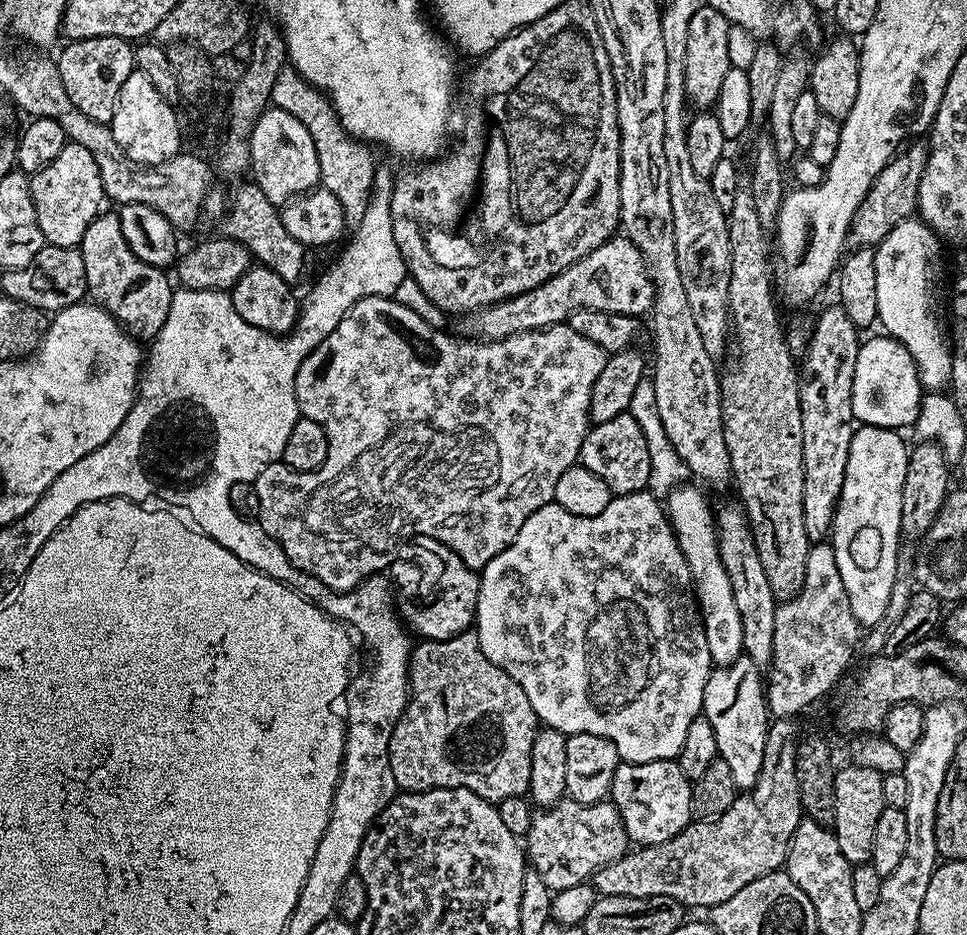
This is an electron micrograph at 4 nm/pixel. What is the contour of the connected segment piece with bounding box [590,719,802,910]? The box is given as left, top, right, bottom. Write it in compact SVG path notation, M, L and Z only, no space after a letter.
M773 719L768 726L766 750L762 754L762 770L758 782L750 789L741 791L732 808L714 820L697 819L690 822L674 838L651 846L640 846L629 850L622 858L602 866L591 878L591 884L600 896L610 897L670 897L685 907L704 907L720 905L731 895L758 877L783 869L788 856L788 847L795 837L797 826L802 819L798 774L796 773L795 719Z

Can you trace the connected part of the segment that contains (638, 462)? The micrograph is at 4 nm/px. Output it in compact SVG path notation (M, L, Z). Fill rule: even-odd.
M629 411L610 418L610 422L592 424L580 447L579 463L590 474L602 478L611 492L617 496L642 492L648 488L651 474L650 450L642 426Z

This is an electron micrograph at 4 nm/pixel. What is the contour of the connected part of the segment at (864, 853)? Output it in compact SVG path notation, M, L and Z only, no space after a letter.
M853 762L837 767L834 778L834 810L836 823L834 833L838 847L847 862L853 866L869 863L874 850L874 826L878 826L878 818L882 818L885 808L882 798L882 782L885 775L878 770L870 769Z

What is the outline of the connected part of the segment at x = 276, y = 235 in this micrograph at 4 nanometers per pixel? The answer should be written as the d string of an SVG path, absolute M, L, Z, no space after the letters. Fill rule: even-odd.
M247 182L236 193L233 194L232 200L230 196L230 207L227 209L226 215L222 221L223 235L229 236L232 240L237 240L242 246L246 246L246 250L253 257L256 256L261 265L270 270L274 270L274 274L278 274L278 278L285 280L287 284L295 285L296 279L300 276L300 271L304 268L304 254L306 248L294 240L293 235L283 226L283 218L281 209L270 202L270 198L266 198L266 194L262 194L262 190L254 182Z

